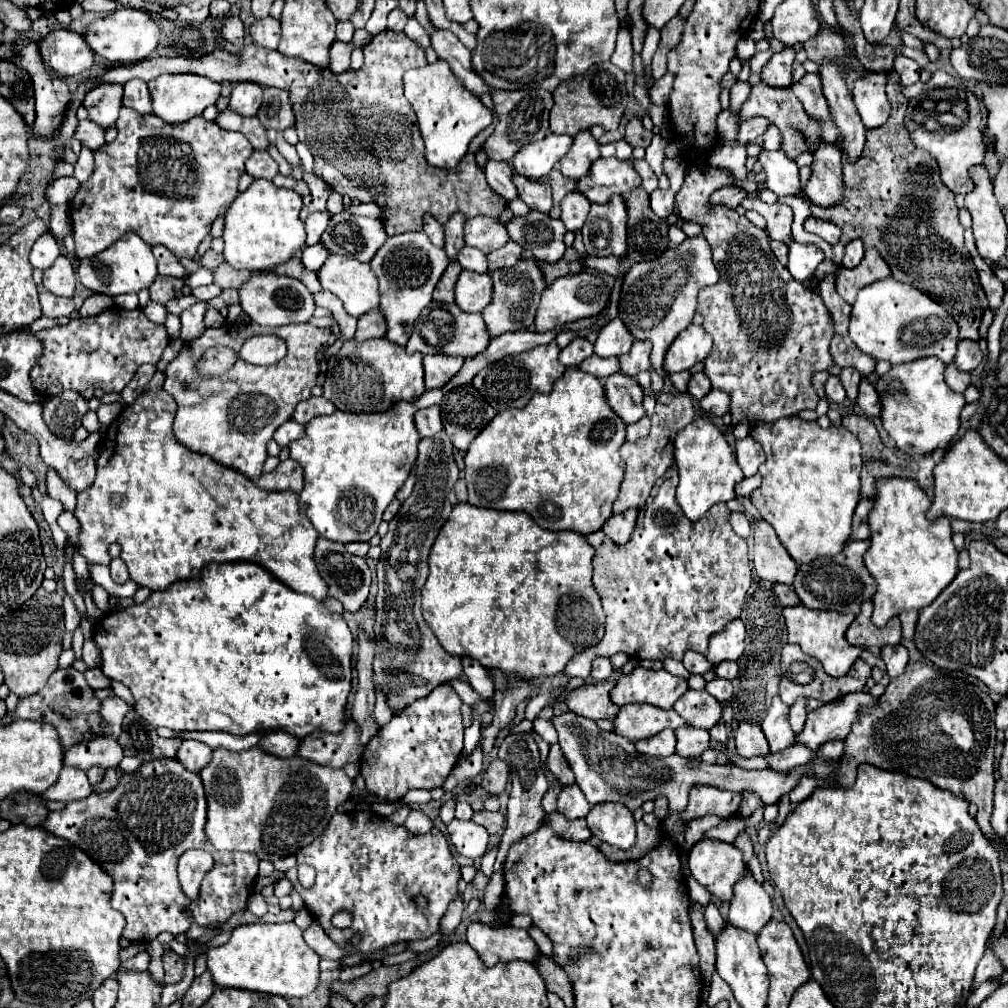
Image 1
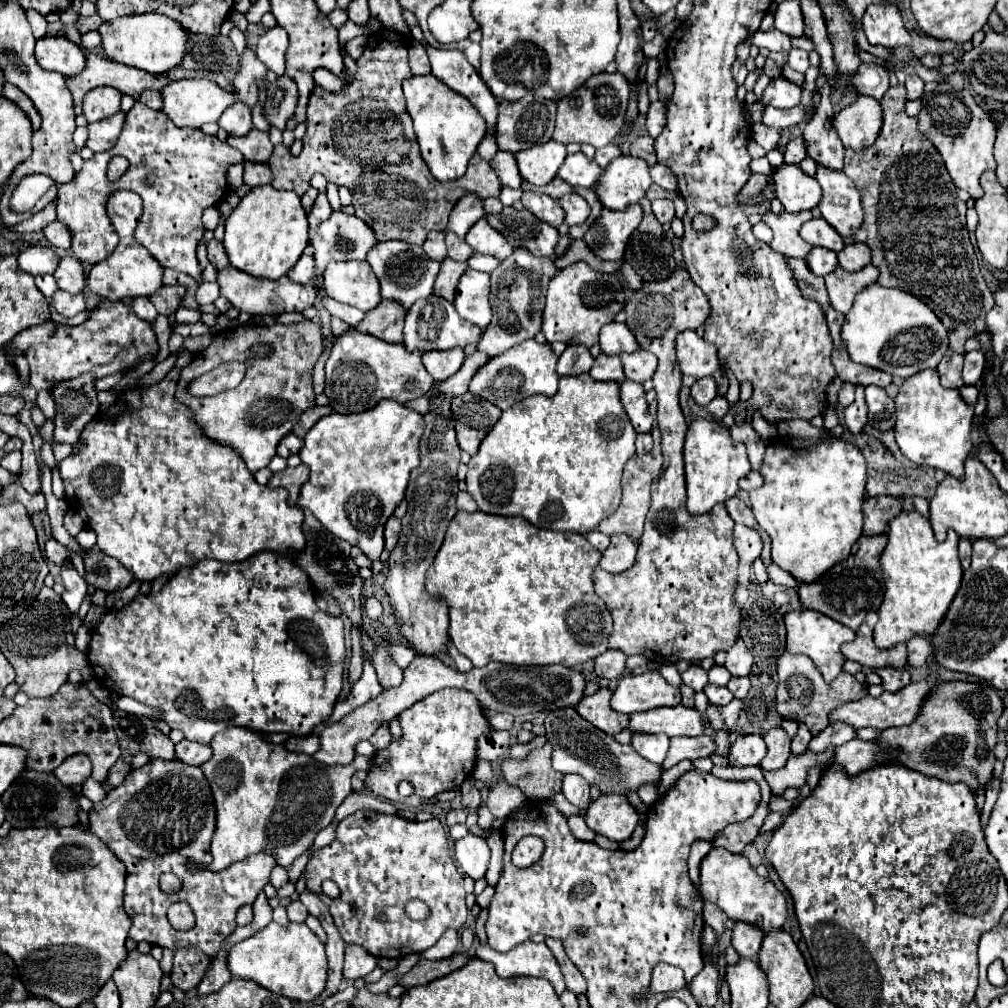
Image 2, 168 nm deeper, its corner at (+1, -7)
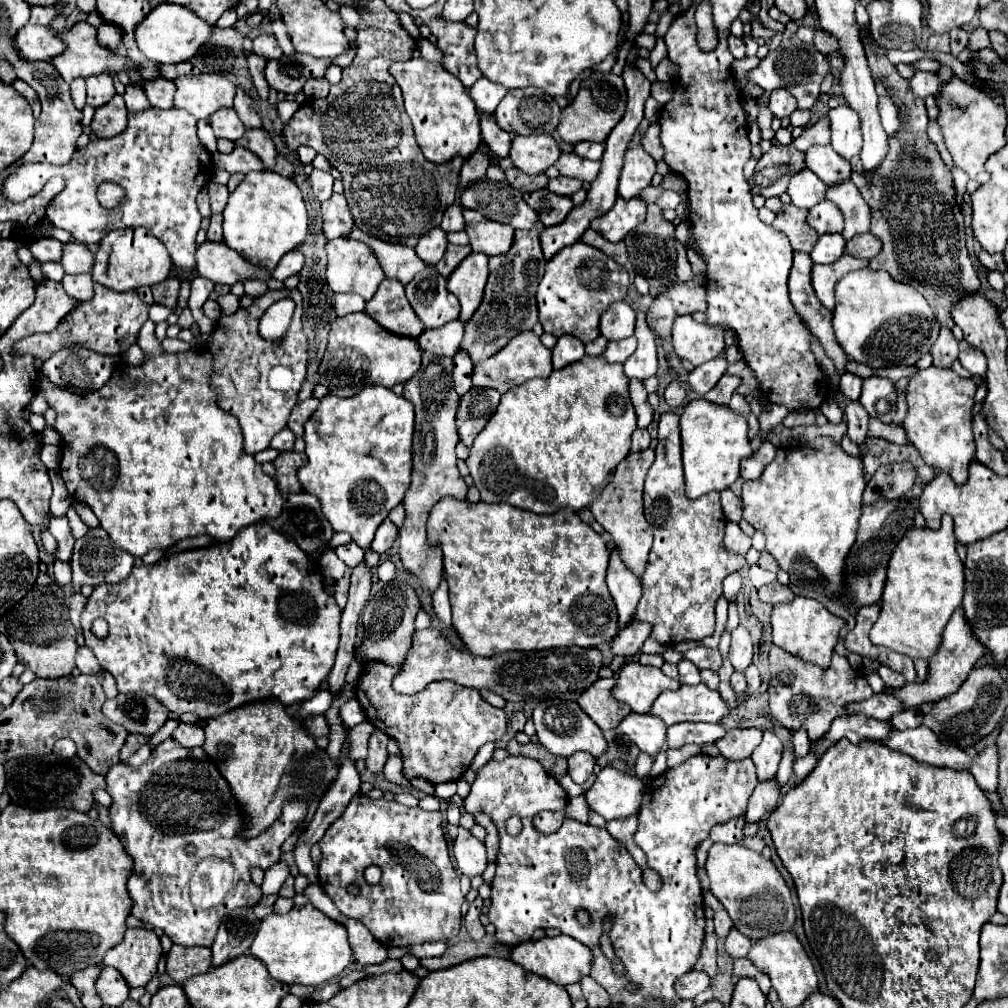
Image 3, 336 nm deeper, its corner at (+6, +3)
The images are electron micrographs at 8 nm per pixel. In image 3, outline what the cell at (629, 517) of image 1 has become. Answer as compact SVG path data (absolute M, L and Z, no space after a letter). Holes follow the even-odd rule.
M611 548L607 586L619 610L619 630L623 630L633 622L633 612L641 600L641 584L637 576L621 562L617 548Z

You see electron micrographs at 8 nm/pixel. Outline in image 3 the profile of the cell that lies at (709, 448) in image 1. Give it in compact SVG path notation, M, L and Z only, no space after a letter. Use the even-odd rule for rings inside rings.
M693 400L681 414L681 448L685 470L685 492L689 498L699 498L709 492L721 492L739 478L741 460L753 454L747 438L745 416L735 416L729 406L711 404L709 400Z

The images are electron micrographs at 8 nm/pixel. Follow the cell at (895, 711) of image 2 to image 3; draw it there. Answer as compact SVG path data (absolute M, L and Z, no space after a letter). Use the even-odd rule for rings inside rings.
M957 608L949 620L949 624L945 626L945 632L943 632L943 640L941 640L941 646L939 646L939 652L937 656L933 656L933 660L929 662L929 678L919 684L905 684L901 690L893 692L893 690L887 690L891 694L895 694L899 700L903 700L905 708L907 710L913 710L913 708L919 708L921 704L925 702L937 702L941 700L943 696L949 696L953 692L957 692L957 688L963 684L963 680L967 680L969 676L969 670L975 668L977 660L985 654L985 648L983 644L973 636L973 632L969 632L969 624L965 624L965 616L961 616L961 608Z

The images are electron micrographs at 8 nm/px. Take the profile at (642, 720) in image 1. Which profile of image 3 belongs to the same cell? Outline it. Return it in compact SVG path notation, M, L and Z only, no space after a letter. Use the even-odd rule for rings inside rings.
M703 682L697 686L681 686L675 692L671 692L671 690L663 692L651 708L651 714L659 716L667 726L677 724L677 722L721 722L729 712L731 712L731 708L721 698L721 694L717 690L707 688Z

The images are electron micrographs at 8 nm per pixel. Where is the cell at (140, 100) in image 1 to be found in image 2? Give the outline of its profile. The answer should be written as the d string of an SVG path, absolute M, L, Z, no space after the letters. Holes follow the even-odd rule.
M144 90L144 92L138 96L138 100L140 100L142 104L146 104L146 106L154 108L154 110L160 110L160 108L162 108L162 96L160 96L160 92Z

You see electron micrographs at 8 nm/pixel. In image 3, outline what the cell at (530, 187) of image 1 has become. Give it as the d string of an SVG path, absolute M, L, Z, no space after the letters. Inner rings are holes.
M539 190L533 194L525 196L527 204L537 210L541 214L541 222L545 226L555 226L559 222L565 220L565 216L571 212L573 208L573 200L567 196L557 196L557 194L549 194L549 190Z

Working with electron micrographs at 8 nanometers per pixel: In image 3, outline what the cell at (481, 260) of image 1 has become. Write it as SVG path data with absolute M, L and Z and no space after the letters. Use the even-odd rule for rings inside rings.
M451 204L451 206L445 210L441 228L443 228L445 232L457 232L457 230L463 230L463 228L465 228L463 208L461 208L459 204Z

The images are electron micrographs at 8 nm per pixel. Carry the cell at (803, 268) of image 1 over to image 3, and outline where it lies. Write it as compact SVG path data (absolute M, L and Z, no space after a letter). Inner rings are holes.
M825 234L819 238L817 246L813 248L811 252L811 258L817 262L817 264L831 264L831 262L837 262L843 252L845 252L845 238L841 234Z

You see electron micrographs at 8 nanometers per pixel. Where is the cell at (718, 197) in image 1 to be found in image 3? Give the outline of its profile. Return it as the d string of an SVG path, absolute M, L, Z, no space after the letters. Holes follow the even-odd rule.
M773 140L771 150L761 156L755 174L749 180L751 192L765 198L781 196L783 192L787 192L791 176L801 170L805 170L805 154L799 152L793 144L783 146Z

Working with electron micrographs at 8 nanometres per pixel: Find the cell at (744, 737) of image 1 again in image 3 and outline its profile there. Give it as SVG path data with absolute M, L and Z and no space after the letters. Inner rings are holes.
M729 730L721 740L717 740L719 752L729 760L743 760L753 754L761 742L761 730Z

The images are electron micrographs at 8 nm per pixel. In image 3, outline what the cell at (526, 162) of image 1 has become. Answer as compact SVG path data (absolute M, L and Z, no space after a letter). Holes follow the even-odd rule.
M549 134L515 136L509 158L525 174L541 174L561 156L557 142Z

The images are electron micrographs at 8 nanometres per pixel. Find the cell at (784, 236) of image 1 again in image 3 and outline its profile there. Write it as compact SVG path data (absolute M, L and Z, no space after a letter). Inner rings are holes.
M793 204L783 206L781 212L777 214L773 228L779 232L785 232L791 246L797 252L811 252L819 240L819 234L807 224L807 210L797 208Z

